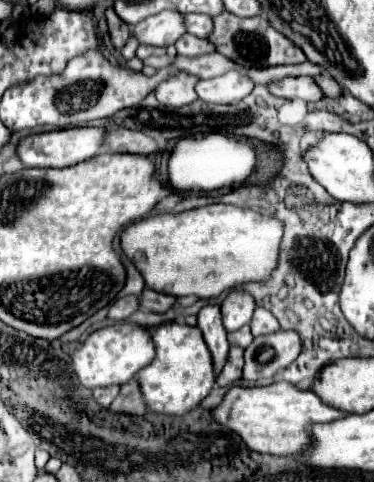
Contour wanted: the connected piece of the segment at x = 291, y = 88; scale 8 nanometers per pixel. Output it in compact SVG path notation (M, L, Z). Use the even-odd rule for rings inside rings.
M298 76L298 78L282 78L278 82L268 84L268 92L286 98L286 100L304 100L304 102L318 102L324 98L322 90L316 86L316 82L310 76Z

